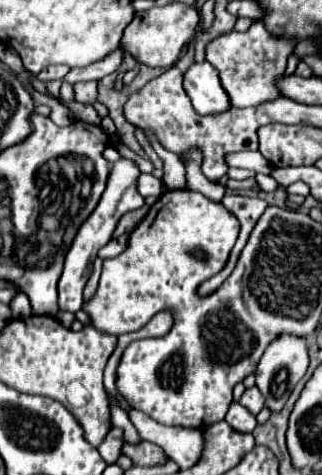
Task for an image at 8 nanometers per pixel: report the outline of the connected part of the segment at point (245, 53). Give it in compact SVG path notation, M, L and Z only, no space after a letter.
M254 22L246 32L230 30L208 42L206 60L218 70L222 88L230 96L230 104L234 108L248 108L280 96L274 82L280 76L280 62L286 62L294 44L296 42L290 38L270 34L264 22Z

